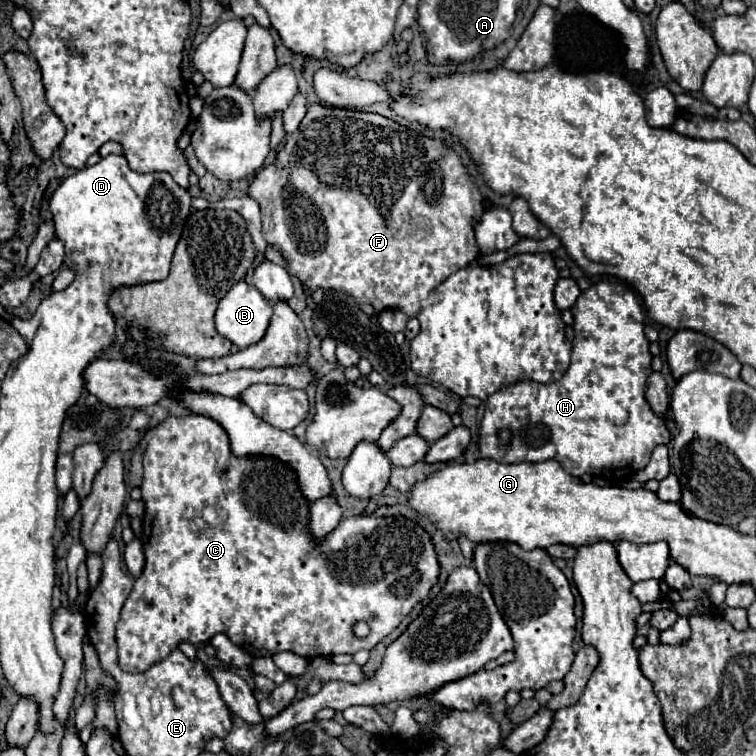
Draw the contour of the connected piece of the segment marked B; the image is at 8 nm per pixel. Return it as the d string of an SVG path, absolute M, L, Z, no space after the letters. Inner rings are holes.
M237 282L225 294L225 298L219 302L217 312L215 312L215 326L217 326L217 332L221 336L225 336L227 340L231 340L235 346L249 348L265 336L269 322L271 322L271 316L273 316L271 302L267 302L255 286L251 286L247 282Z

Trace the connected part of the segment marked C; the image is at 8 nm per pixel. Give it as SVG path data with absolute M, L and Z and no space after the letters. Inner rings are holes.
M169 416L159 426L151 428L147 434L147 448L143 452L143 502L145 502L145 516L143 516L143 538L149 542L143 542L145 550L145 568L143 574L135 580L135 586L121 610L121 620L117 624L117 646L119 646L119 666L125 672L145 672L149 666L165 660L173 650L179 648L181 642L199 644L211 640L215 634L223 632L227 638L249 652L253 658L257 656L271 656L283 650L295 652L303 658L317 658L317 656L335 656L337 654L355 654L357 650L365 648L371 650L377 642L381 642L389 632L393 632L405 616L413 610L413 606L421 600L425 600L431 592L431 588L437 584L441 574L441 564L437 560L435 546L431 542L431 536L425 532L423 526L417 522L405 518L405 516L353 516L343 518L339 526L333 530L335 534L335 546L315 546L311 542L309 532L309 506L303 502L303 496L299 494L299 488L295 486L295 474L287 470L279 460L275 458L235 458L229 450L229 438L225 430L211 418L205 416ZM187 508L195 510L195 516L187 518L183 512ZM357 622L367 622L371 628L371 634L367 638L357 638L353 633L353 626Z

